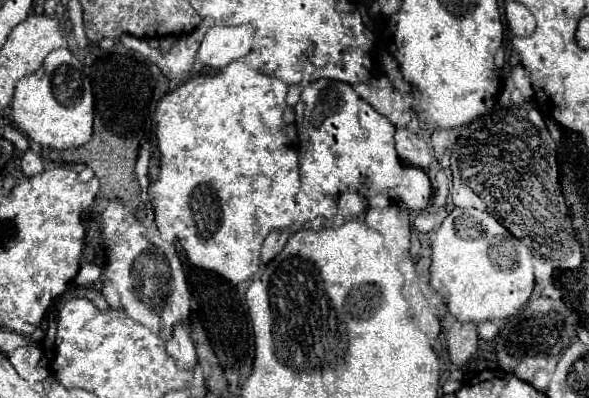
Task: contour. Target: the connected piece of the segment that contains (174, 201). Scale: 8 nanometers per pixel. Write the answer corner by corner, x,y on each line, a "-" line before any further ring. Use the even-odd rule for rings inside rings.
235,59
229,65
225,65
219,73
213,75
197,75
189,81
185,81
183,85
179,85
175,91
167,93
154,114
154,125
156,127
156,137
158,141
158,149
161,154
160,173
157,181
152,183
148,189
150,201
154,208
155,221
159,223
161,235
175,235
191,265
201,267
201,269
209,269
209,271
217,271
219,275
223,275
225,279
229,279
231,283
241,283
241,281
249,281
253,279
261,265
261,245
263,239
267,237
267,233
271,233
273,229
289,229
289,231
299,231
303,227
307,229
321,229
321,227
331,227
331,225
339,225
345,221
339,203
335,199
335,195
313,195
307,193
301,187
301,163
299,163
299,155
297,151
291,147
291,139
289,139
289,125
283,119
283,113
287,109
287,91
289,85
277,77
271,77
255,67
251,67
245,59

